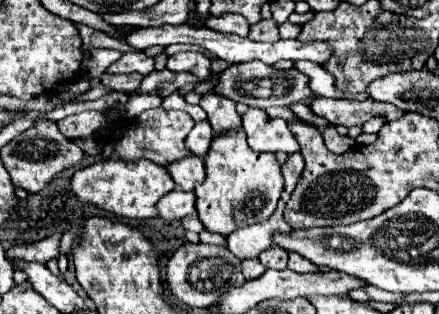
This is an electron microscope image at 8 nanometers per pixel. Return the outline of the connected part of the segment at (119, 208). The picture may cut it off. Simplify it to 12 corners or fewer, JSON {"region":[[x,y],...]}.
{"region":[[98,161],[78,169],[84,203],[128,219],[158,217],[174,189],[154,161]]}

